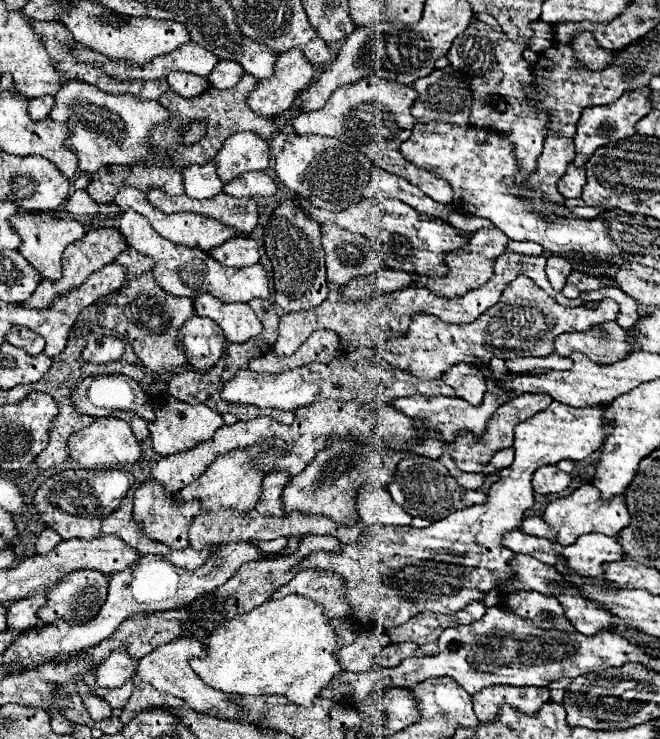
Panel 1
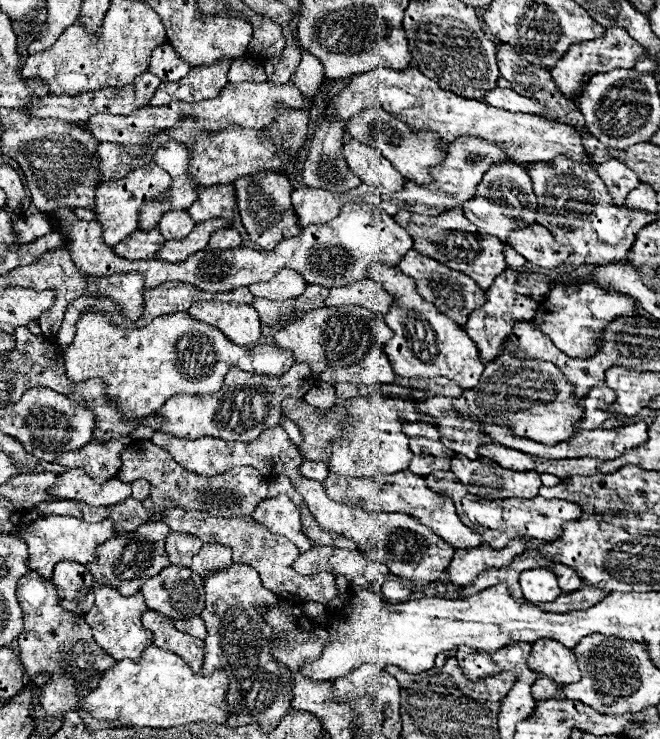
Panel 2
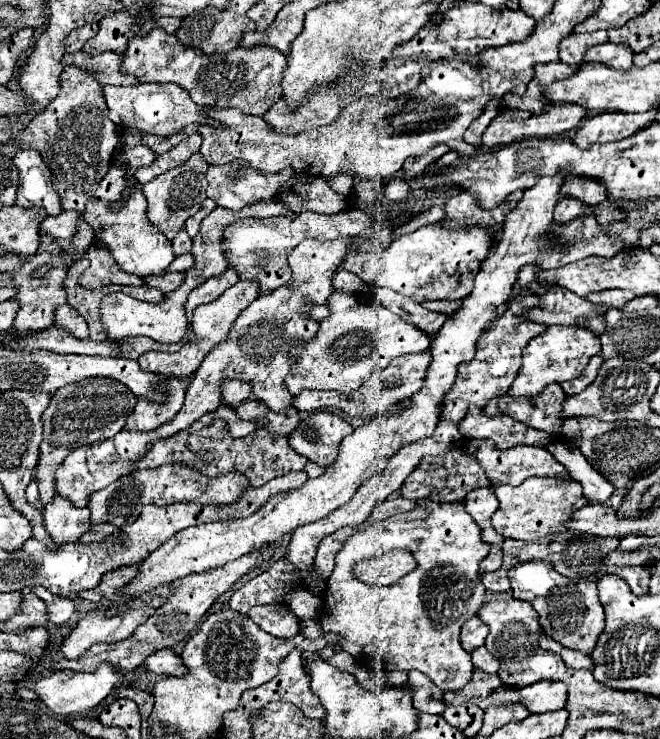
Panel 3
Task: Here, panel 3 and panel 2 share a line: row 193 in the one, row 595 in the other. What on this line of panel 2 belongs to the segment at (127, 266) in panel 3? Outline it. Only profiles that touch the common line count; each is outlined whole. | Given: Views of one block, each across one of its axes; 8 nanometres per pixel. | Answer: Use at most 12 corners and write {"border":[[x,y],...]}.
{"border":[[94,582],[84,618],[116,660],[140,660],[154,642],[140,622],[144,596]]}

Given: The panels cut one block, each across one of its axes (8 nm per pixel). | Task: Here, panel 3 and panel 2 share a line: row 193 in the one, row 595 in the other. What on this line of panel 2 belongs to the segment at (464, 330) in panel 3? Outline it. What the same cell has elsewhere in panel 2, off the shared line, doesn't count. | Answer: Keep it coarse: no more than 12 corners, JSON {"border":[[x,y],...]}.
{"border":[[548,568],[524,570],[520,586],[530,602],[552,602],[562,594]]}

